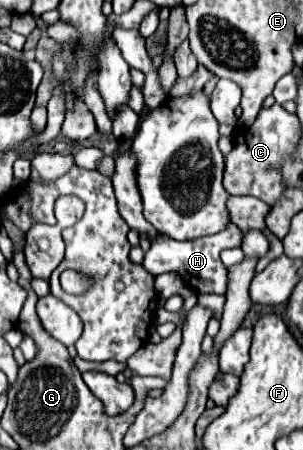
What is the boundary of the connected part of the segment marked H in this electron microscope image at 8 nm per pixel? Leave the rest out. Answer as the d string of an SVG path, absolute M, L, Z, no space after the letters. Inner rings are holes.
M235 223L227 225L227 229L211 235L211 237L199 237L195 241L175 241L171 237L159 233L159 237L155 237L155 241L151 241L151 249L145 253L143 267L153 275L159 275L165 271L177 271L183 277L183 281L197 293L223 295L227 289L227 267L221 263L219 253L223 249L241 247L241 241L243 241L243 233Z

